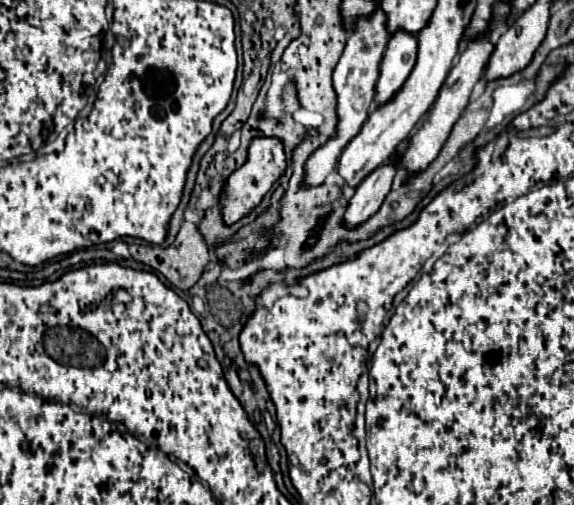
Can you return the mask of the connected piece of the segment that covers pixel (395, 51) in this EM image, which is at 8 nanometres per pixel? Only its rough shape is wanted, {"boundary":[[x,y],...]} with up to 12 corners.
{"boundary":[[412,34],[388,40],[376,82],[378,106],[390,102],[416,64]]}

